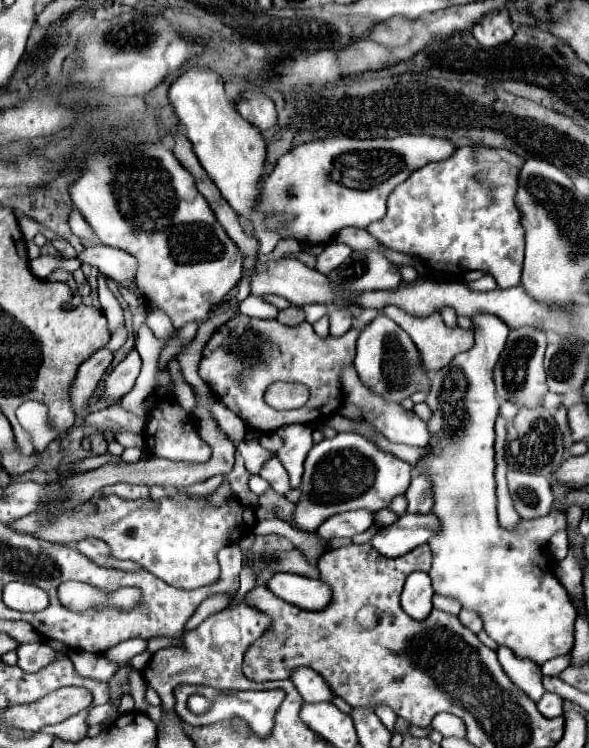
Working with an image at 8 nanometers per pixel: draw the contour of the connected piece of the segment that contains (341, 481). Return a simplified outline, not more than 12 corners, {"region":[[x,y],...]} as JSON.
{"region":[[356,432],[314,444],[292,524],[378,512],[412,466]]}

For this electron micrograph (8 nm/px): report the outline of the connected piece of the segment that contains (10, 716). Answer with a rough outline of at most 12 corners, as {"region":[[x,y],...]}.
{"region":[[60,688],[2,718],[38,732],[88,708],[86,688]]}

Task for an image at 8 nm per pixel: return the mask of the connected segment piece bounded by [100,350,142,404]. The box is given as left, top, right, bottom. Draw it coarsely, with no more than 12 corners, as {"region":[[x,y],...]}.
{"region":[[132,350],[106,378],[102,400],[116,404],[140,374],[140,354]]}

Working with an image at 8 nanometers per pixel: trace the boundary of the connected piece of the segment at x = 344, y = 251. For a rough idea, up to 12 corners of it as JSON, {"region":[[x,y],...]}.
{"region":[[332,242],[318,256],[316,270],[328,274],[338,268],[352,248]]}

